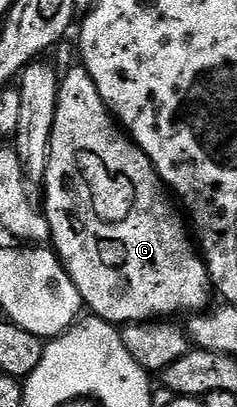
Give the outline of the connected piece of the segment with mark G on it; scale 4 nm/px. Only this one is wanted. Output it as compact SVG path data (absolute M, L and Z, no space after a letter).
M80 63L74 65L74 69L67 70L61 77L59 103L55 111L55 127L51 131L51 151L49 152L49 162L47 163L47 171L43 182L43 188L45 188L43 208L45 218L49 224L49 241L52 248L64 265L67 275L71 277L75 287L78 288L79 295L84 301L84 308L92 316L102 317L103 320L118 327L124 327L132 325L135 321L169 319L174 316L172 313L192 315L202 312L210 304L211 282L209 280L209 269L205 266L205 259L201 256L198 246L195 244L182 214L179 212L178 206L171 200L166 186L151 163L151 159L147 159L145 152L135 144L133 138L115 120L109 106L105 104L105 100L99 95L99 87L95 87L95 79L91 79L91 75L86 71L84 65Z

